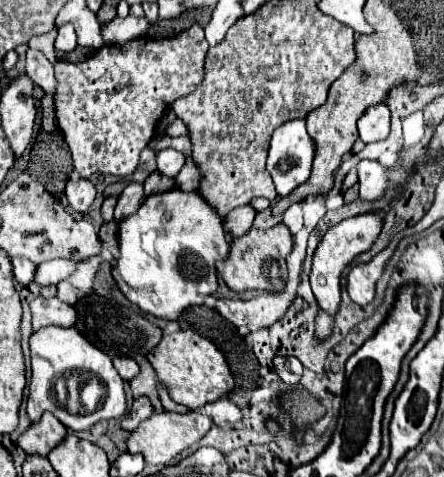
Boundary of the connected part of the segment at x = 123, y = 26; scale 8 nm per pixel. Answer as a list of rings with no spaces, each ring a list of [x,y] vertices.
[[[128,15],[125,18],[114,17],[112,21],[104,23],[104,25],[100,27],[100,31],[102,31],[104,43],[108,43],[108,45],[114,45],[114,43],[122,45],[122,43],[126,43],[126,41],[132,41],[132,39],[136,39],[136,37],[146,35],[146,31],[148,31],[150,27],[151,23],[148,23],[145,17],[138,18]]]

